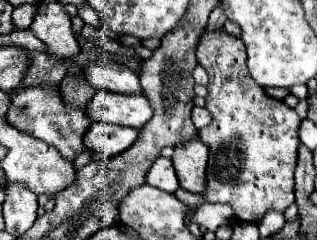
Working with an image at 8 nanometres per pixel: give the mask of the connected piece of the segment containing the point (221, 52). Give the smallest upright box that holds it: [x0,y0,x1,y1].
[196,32,300,222]

